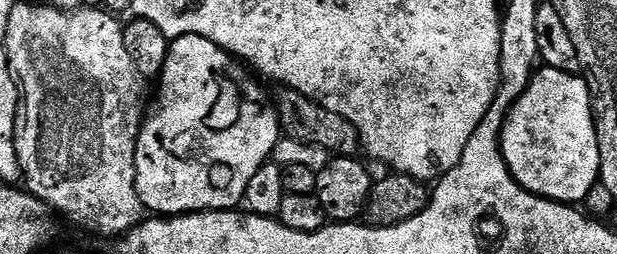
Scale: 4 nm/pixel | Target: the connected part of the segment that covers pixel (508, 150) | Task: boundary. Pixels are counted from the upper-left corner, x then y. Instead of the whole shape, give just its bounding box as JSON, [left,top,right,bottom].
[501,67,601,206]

